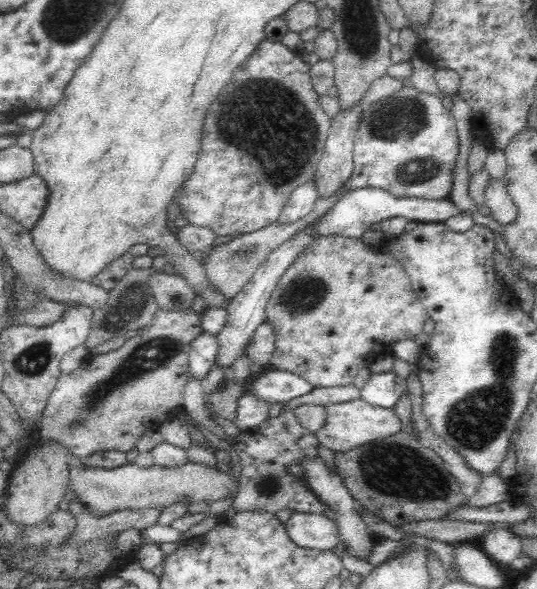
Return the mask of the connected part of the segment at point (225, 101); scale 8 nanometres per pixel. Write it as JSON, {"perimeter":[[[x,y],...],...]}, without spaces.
{"perimeter":[[[265,39],[251,54],[234,74],[234,80],[224,88],[218,98],[212,102],[204,126],[202,126],[202,146],[198,154],[196,168],[192,171],[192,176],[186,179],[180,190],[177,190],[174,201],[178,203],[182,217],[190,224],[206,227],[212,230],[215,236],[236,236],[260,230],[269,224],[277,222],[278,215],[288,202],[289,196],[302,184],[313,180],[313,174],[316,172],[318,162],[321,161],[328,134],[330,133],[332,118],[327,115],[320,106],[318,100],[319,94],[314,90],[312,81],[310,81],[310,64],[305,62],[301,52],[289,49],[280,41],[270,42]]]}

